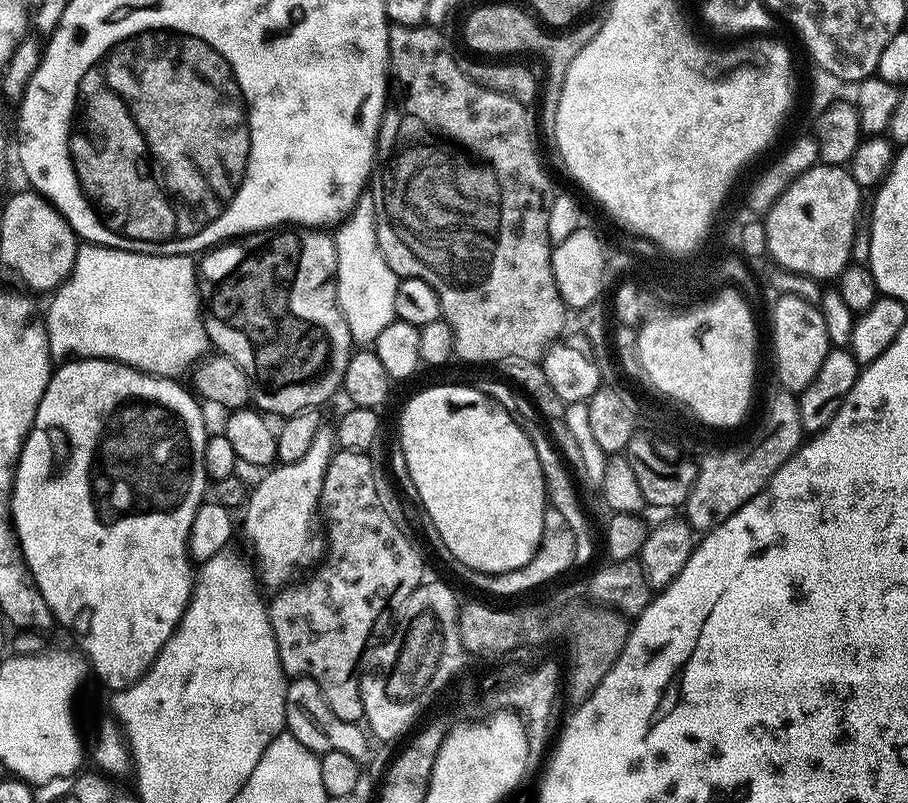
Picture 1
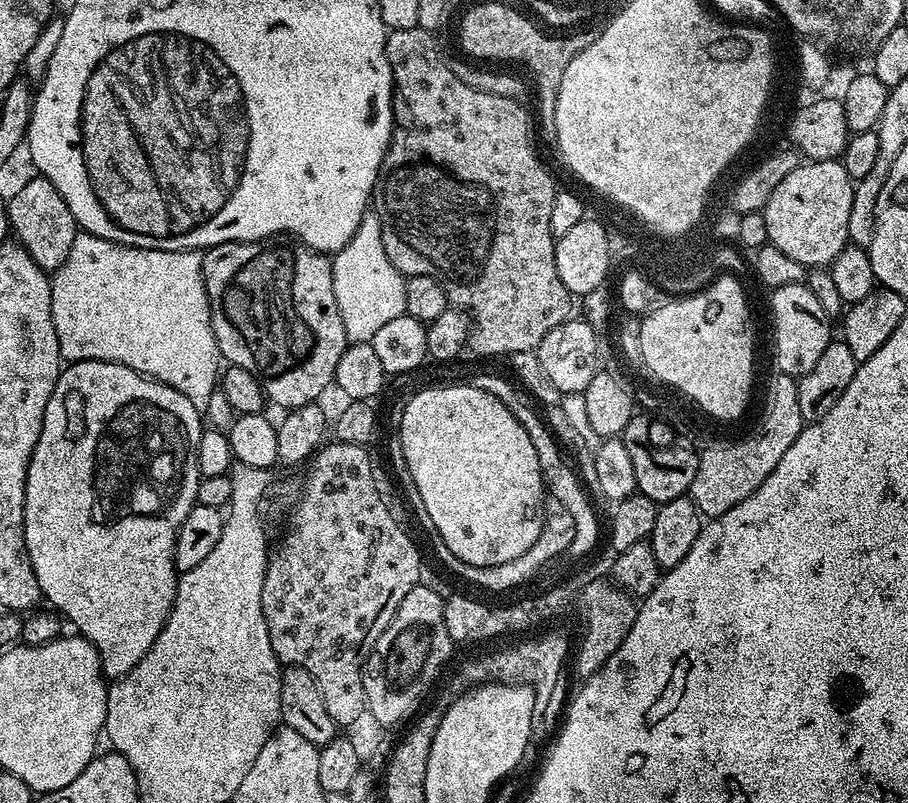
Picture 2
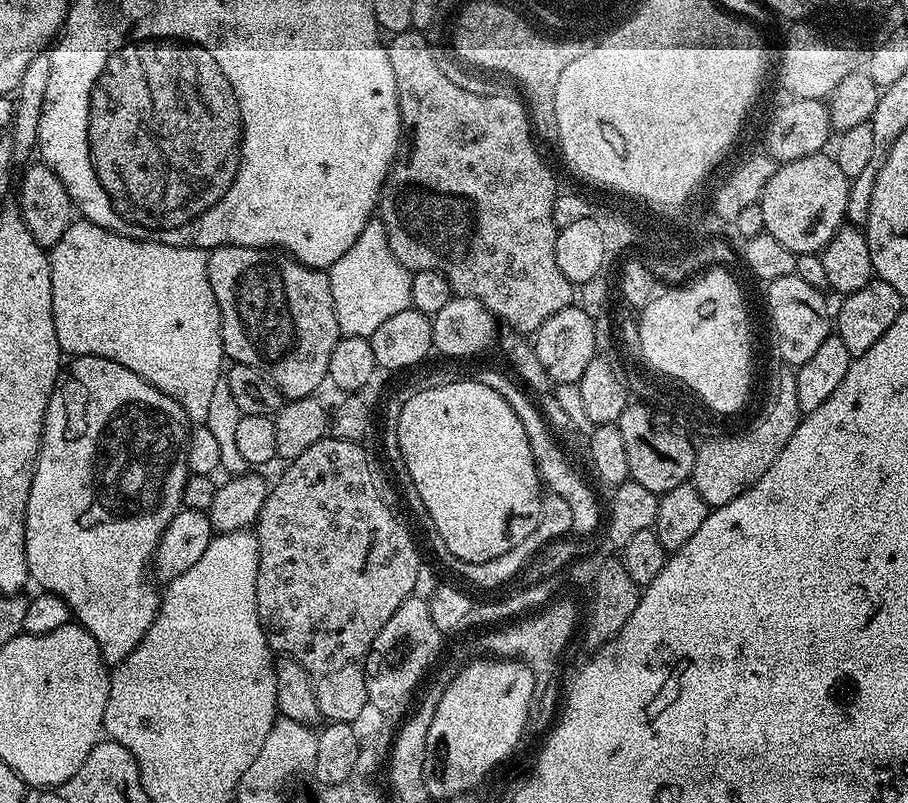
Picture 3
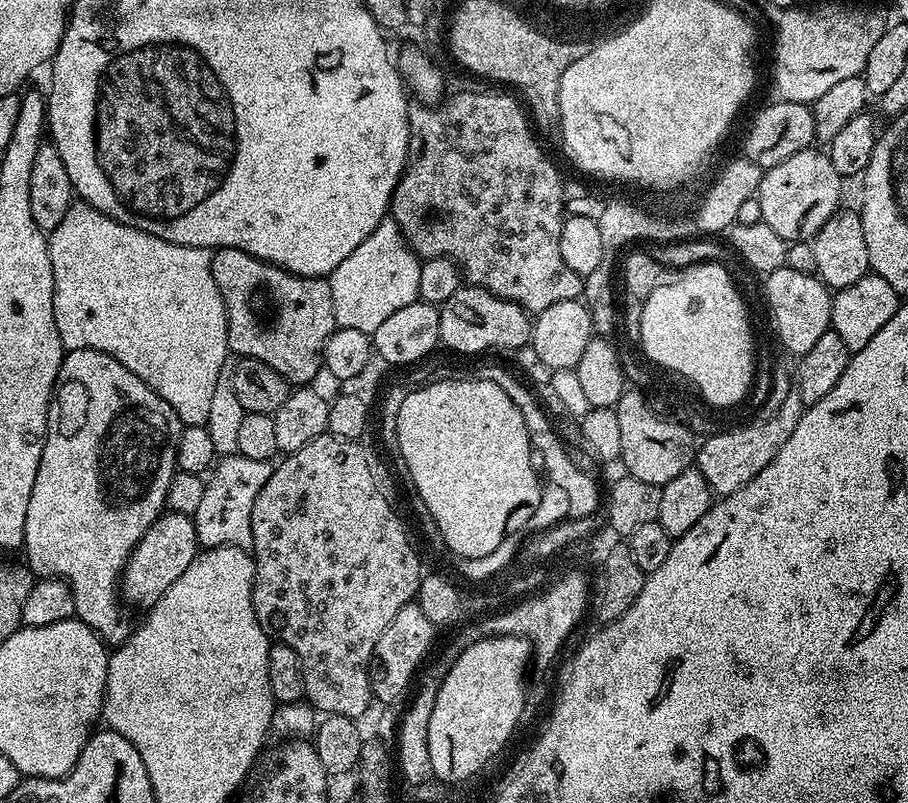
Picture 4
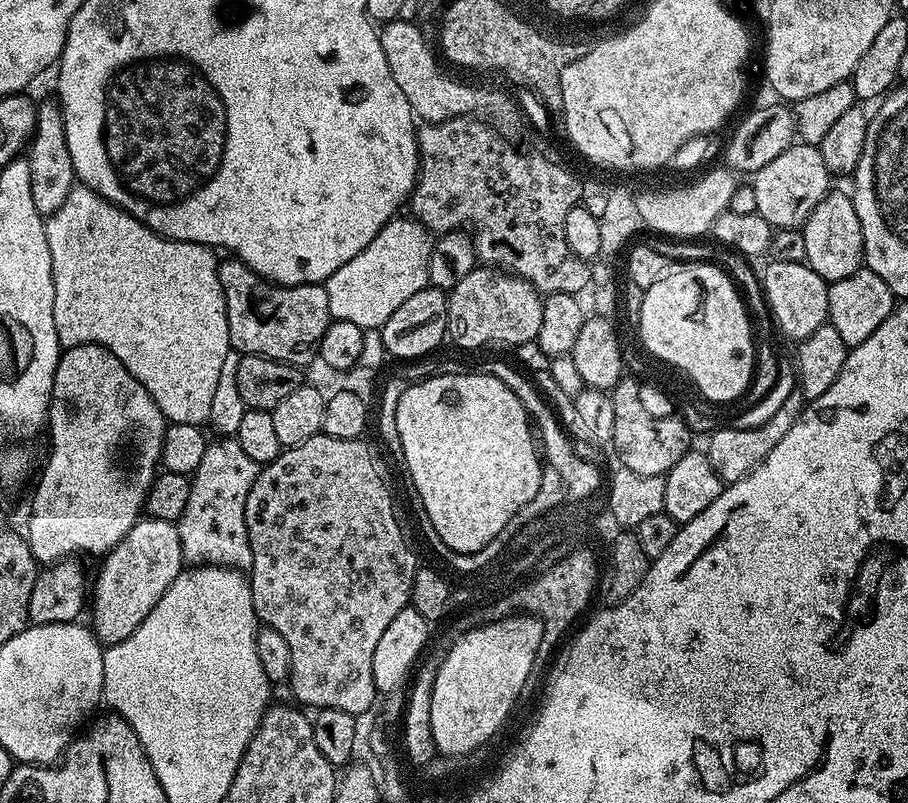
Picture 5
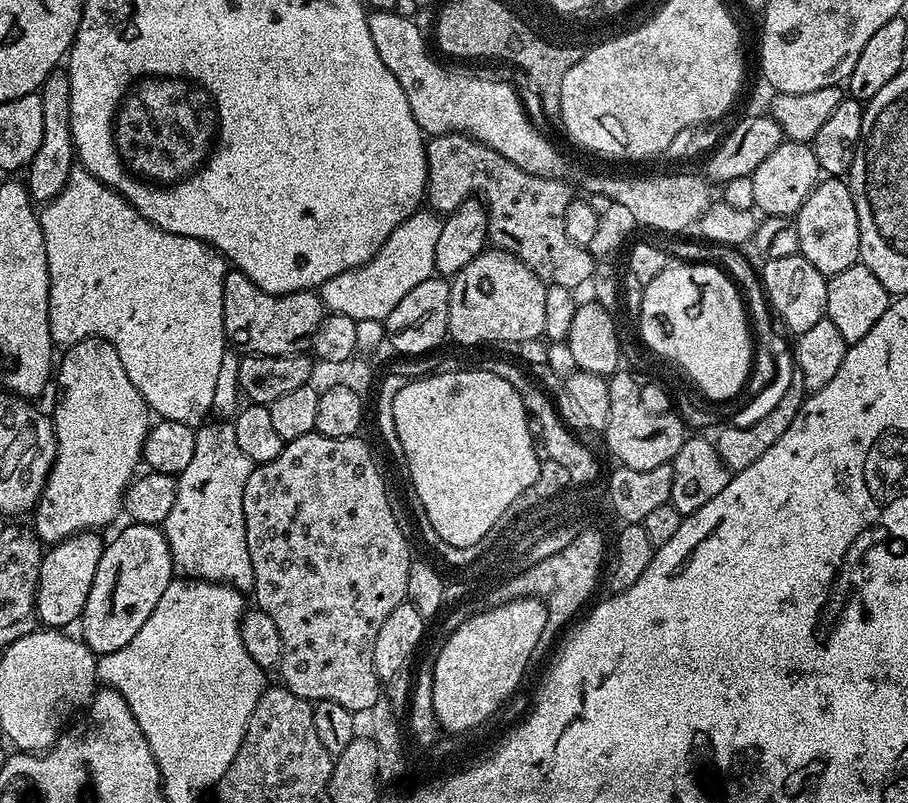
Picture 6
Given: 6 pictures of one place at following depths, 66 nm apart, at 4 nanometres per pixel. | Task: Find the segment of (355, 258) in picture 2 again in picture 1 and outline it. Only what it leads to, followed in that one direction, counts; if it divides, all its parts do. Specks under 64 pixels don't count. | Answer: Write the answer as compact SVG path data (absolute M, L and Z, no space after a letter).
M361 202L353 207L336 230L336 297L339 308L346 318L353 343L368 346L395 320L394 302L400 278L387 265L378 246L376 213L371 203Z

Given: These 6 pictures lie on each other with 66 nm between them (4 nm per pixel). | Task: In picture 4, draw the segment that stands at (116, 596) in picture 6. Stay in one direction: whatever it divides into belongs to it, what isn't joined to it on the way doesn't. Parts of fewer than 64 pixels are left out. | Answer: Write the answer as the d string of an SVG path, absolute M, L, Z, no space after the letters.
M165 511L164 515L157 518L146 530L146 534L136 543L128 559L124 561L124 571L118 583L123 599L128 599L132 604L155 604L167 588L174 586L174 582L182 578L186 566L194 562L197 554L195 519L181 512Z

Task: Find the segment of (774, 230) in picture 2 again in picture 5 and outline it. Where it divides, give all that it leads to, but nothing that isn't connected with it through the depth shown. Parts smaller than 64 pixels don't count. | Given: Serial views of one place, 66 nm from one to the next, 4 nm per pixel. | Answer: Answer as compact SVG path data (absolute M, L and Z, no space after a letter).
M794 142L778 158L766 162L762 170L758 170L751 177L750 183L754 190L754 199L758 201L756 213L773 229L794 228L803 229L804 223L810 218L814 206L828 195L830 191L830 173L826 170L826 162L822 162L819 147L814 144Z

